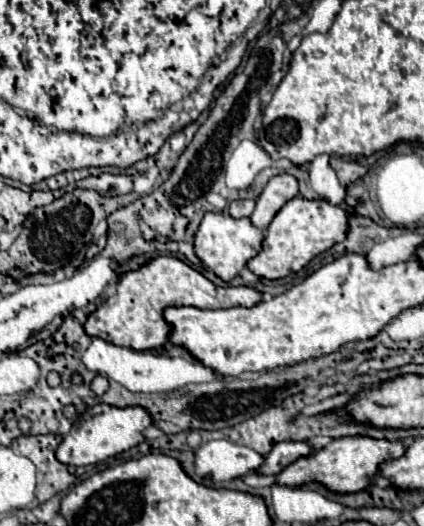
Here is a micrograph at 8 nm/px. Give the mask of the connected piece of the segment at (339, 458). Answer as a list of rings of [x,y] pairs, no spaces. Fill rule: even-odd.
[[[364,436],[354,438],[338,438],[332,440],[322,450],[310,452],[306,458],[298,458],[298,462],[292,462],[276,476],[276,484],[280,486],[302,486],[308,482],[318,482],[326,486],[332,492],[338,494],[352,494],[368,488],[374,478],[378,476],[378,466],[386,460],[400,458],[404,454],[404,446],[400,442],[388,442],[388,440],[374,440]]]

